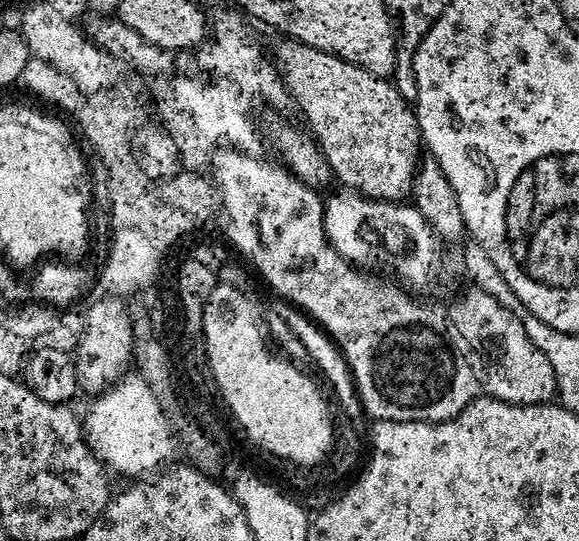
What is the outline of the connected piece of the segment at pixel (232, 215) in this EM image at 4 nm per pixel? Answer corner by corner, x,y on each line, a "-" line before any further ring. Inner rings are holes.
225,147
222,148
222,150
222,153
217,151
212,154
211,177
217,186
218,192
221,194
221,209
223,210
223,216
225,215
225,233
229,236
230,241
228,241
228,244
232,246
234,250
237,248
238,251
241,252
259,272
261,272
262,279
265,280
275,292
277,292
276,296
278,298
284,299
296,306
297,309
304,311
318,326
320,326
322,330
324,330
326,334
328,334
330,338
332,338
337,348
340,349
341,354
348,365
349,372
352,374
352,381
356,386
356,393
360,398
361,408
364,409
364,412
368,414
370,418
376,419
377,421
446,421
447,419
454,417
454,415
461,411
463,407
469,405
469,402
474,401
476,397
495,397
498,401
509,401
513,405
544,405
554,400
557,392
557,384
555,383
555,375
551,371
551,363
547,363
547,355
543,355
543,351
539,351
539,347
535,347
535,343
531,343
527,331
523,331
523,323
519,323
519,319
515,319
515,315
511,315
511,311
507,311
507,307
503,307
503,303
499,303
491,295
484,293
482,289
473,287
470,288
471,291
466,297
461,297
458,301
451,302
450,305
436,305
436,303
433,302
436,300
418,299
416,296
410,295
400,284
392,283
393,285
388,285
385,281
372,281
372,279
369,278
372,276
370,276
364,268
353,265
346,259
346,257
339,255
339,251
335,251
335,247
331,247
331,243
325,234
325,202
322,194
317,194
320,192
318,192
314,186
304,185
304,183
302,183
297,177
294,177
288,169
282,167
280,164
277,164
277,166
272,165
269,161
260,161
262,159
260,156
252,153
241,153
238,149
232,147

